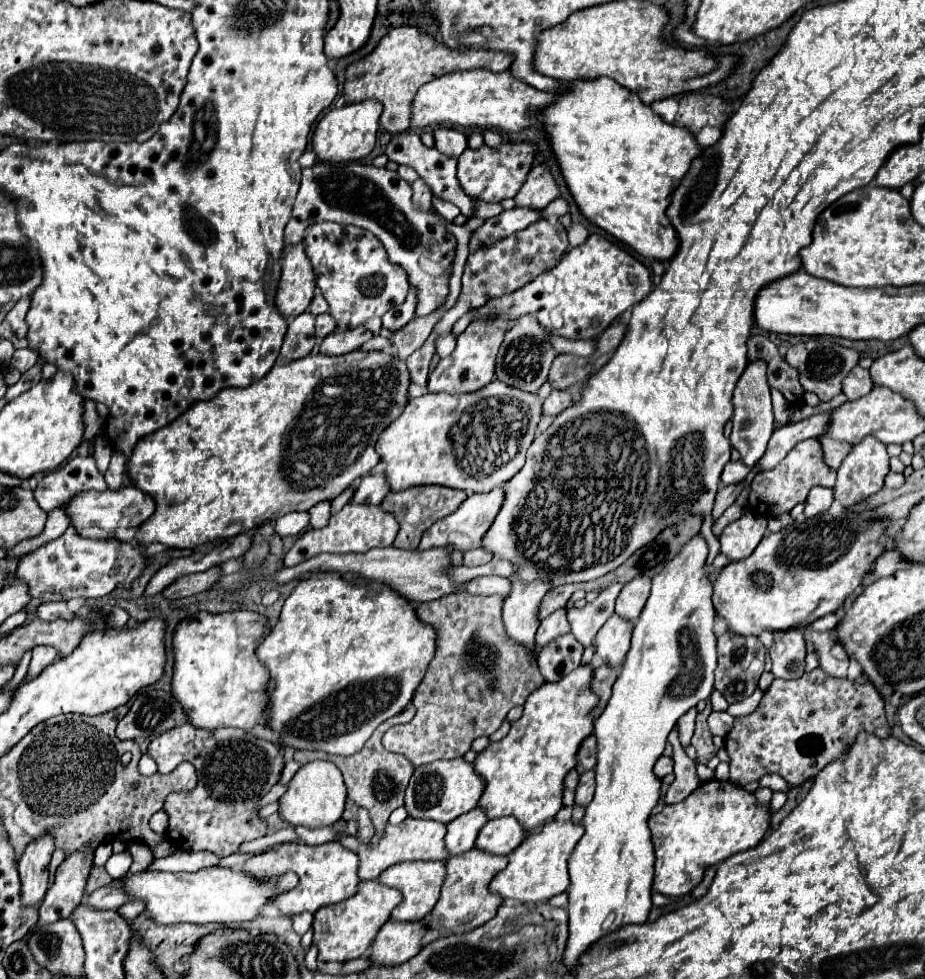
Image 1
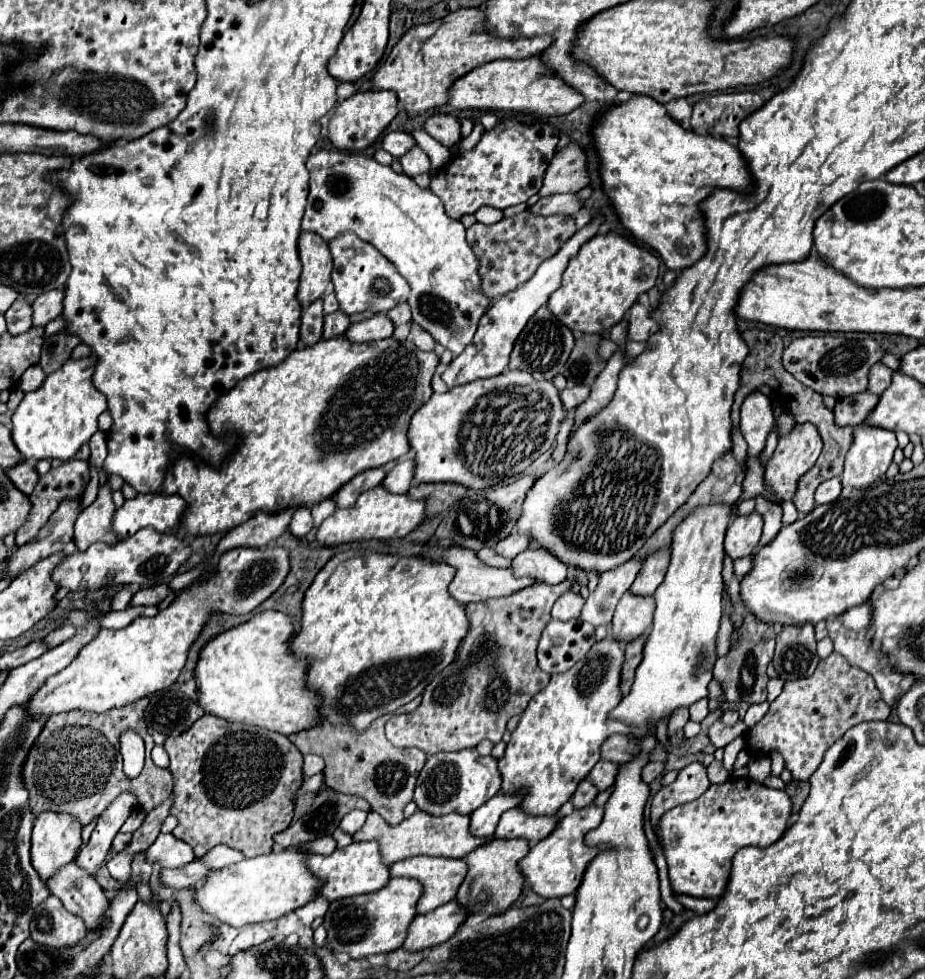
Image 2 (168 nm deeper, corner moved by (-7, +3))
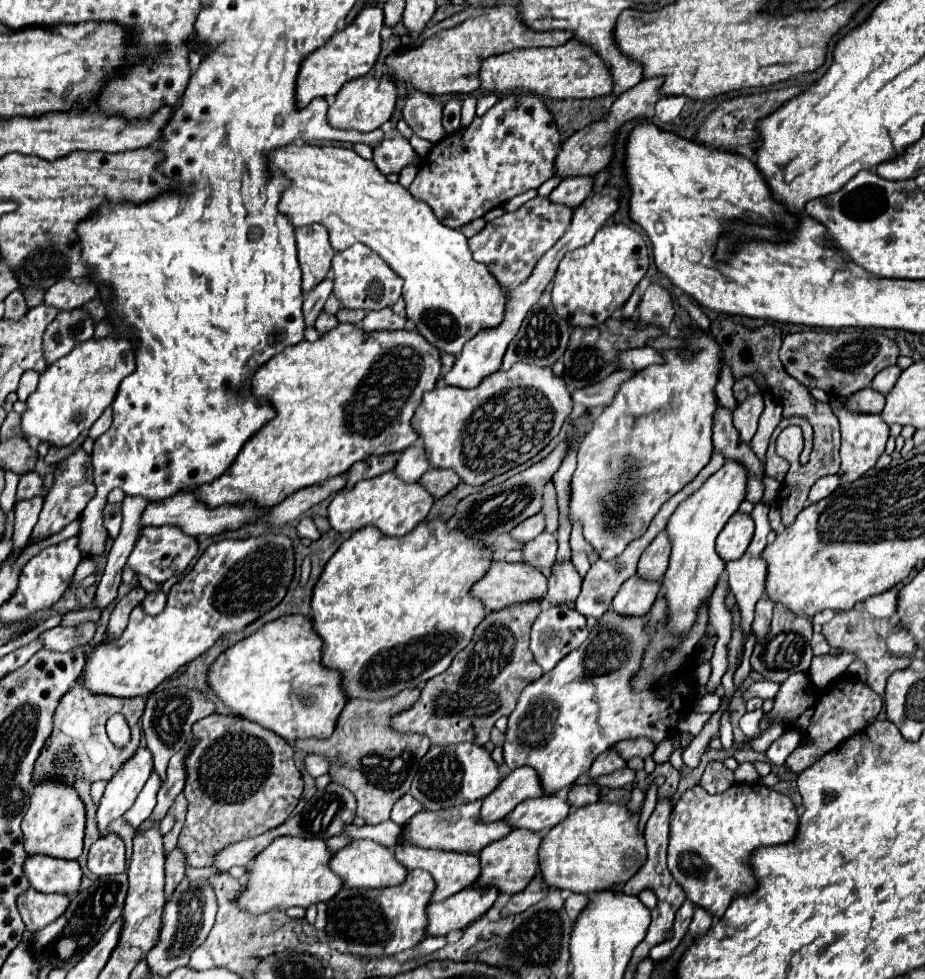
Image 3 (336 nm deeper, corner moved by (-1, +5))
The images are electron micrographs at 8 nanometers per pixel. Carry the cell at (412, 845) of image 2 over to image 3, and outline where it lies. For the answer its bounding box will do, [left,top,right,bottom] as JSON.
[401,800,511,854]

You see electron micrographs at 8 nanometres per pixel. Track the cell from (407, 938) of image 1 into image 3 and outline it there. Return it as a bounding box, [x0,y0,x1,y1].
[425,888,497,936]

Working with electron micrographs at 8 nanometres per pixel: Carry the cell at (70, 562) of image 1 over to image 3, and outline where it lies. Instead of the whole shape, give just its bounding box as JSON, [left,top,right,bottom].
[127,526,197,584]

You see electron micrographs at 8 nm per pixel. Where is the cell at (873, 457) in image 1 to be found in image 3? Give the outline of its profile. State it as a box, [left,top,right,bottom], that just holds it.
[830,397,889,482]

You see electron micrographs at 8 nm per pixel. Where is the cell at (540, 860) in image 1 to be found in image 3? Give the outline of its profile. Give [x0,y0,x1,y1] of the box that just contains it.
[539,802,647,894]

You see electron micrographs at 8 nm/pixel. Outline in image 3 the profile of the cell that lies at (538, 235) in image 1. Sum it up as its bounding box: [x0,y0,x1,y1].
[469,196,571,288]

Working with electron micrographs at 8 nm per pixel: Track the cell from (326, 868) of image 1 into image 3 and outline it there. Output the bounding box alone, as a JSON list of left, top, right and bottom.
[329,840,407,888]

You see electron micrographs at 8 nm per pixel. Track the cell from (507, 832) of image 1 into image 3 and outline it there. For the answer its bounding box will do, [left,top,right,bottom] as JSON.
[503,796,569,834]

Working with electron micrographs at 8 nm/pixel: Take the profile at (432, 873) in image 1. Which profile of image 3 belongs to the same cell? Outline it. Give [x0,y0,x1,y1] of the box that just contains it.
[395,842,479,902]

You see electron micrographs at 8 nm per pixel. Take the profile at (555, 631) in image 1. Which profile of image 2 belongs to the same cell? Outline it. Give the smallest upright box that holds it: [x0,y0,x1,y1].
[553,590,583,620]

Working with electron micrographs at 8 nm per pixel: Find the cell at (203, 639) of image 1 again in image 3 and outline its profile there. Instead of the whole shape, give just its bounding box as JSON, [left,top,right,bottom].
[207,616,345,742]

